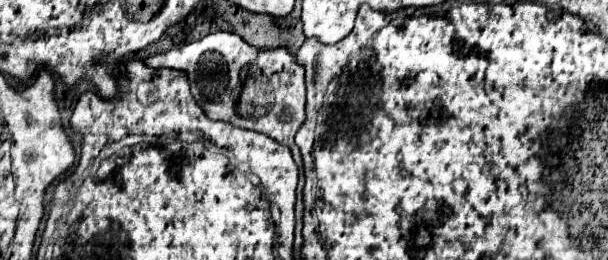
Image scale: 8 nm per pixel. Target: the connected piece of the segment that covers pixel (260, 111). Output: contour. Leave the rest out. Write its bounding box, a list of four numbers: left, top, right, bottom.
[144,31,304,169]

